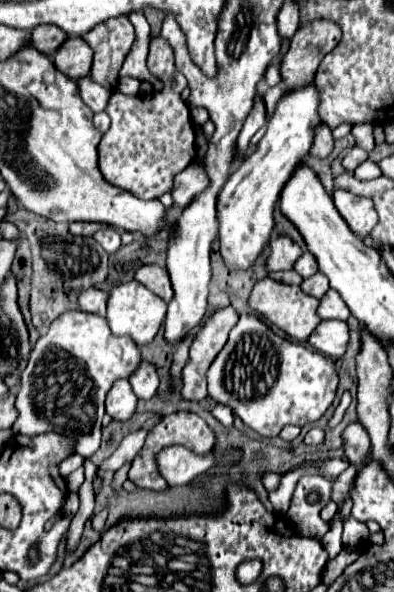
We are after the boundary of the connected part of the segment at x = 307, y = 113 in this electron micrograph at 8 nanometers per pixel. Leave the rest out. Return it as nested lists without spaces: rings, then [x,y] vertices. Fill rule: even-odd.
[[[315,83],[305,85],[305,89],[293,89],[283,93],[277,103],[273,117],[267,123],[267,133],[259,141],[253,155],[249,155],[237,171],[233,171],[219,193],[217,213],[219,213],[219,239],[221,255],[231,269],[247,269],[253,265],[257,255],[263,251],[265,243],[273,235],[273,209],[285,187],[301,161],[309,155],[313,145],[313,135],[317,125],[323,125],[319,113],[319,91]]]

